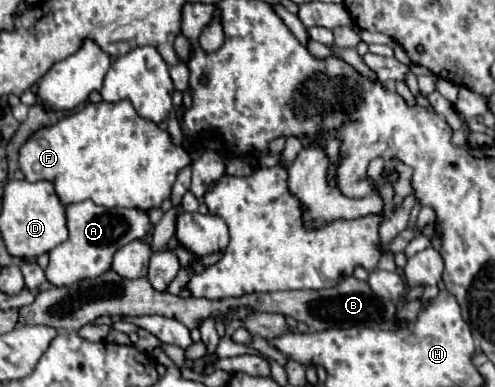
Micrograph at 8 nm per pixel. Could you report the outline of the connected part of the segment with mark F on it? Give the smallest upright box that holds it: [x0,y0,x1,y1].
[18,100,190,212]

